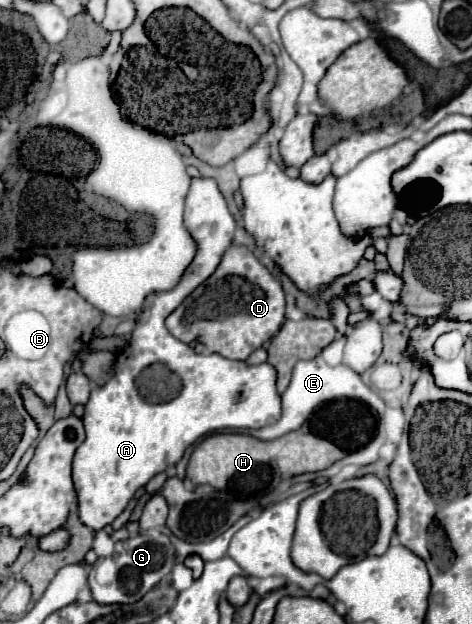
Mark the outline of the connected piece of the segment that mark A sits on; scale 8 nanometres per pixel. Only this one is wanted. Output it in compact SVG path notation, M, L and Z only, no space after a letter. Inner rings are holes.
M204 177L192 179L190 191L186 195L184 225L190 231L192 239L196 241L196 255L190 267L184 271L180 283L174 289L152 293L146 297L136 317L136 327L132 331L130 343L116 355L114 375L110 375L110 379L102 387L94 385L90 399L84 405L82 421L86 427L86 439L76 449L72 475L78 493L80 519L92 531L98 531L104 525L112 523L126 509L128 501L134 497L134 493L140 487L144 487L154 475L176 465L182 459L184 451L190 445L194 445L200 437L214 433L216 429L260 429L270 423L276 423L282 415L282 399L276 389L278 373L270 363L248 365L246 361L232 361L218 353L202 355L196 353L188 343L182 343L180 339L170 335L170 331L166 329L164 325L166 317L172 311L176 311L182 305L182 301L216 271L236 231L236 221L228 211L226 199L222 197L214 179L204 179Z

